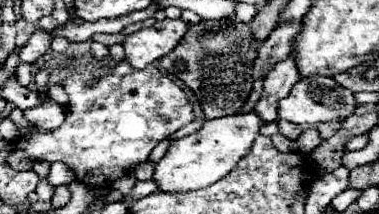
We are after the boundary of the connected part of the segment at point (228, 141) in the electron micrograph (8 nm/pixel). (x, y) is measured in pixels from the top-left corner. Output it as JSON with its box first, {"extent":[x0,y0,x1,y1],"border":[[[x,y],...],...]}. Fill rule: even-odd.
{"extent":[153,113,263,193],"border":[[[255,113],[229,115],[205,121],[203,129],[199,129],[197,133],[171,141],[165,157],[155,165],[153,181],[163,193],[183,193],[213,185],[237,165],[237,161],[243,157],[243,153],[247,153],[247,149],[251,149],[261,125],[263,123],[259,117],[255,117]]]}

